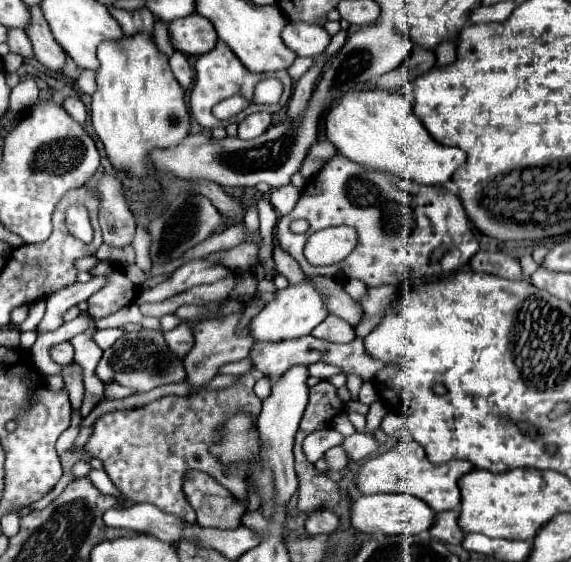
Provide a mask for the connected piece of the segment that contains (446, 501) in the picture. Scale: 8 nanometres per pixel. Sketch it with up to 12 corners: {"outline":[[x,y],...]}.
{"outline":[[400,441],[358,469],[368,493],[408,493],[436,513],[460,507],[468,461],[430,465]]}

